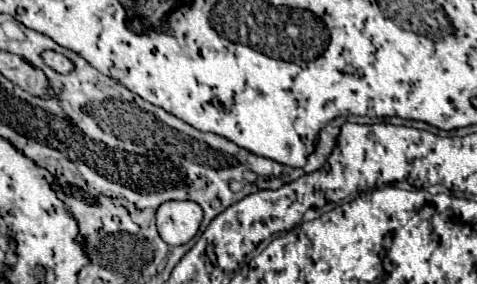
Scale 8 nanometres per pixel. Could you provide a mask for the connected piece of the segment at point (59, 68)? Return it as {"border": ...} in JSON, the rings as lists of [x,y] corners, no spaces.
{"border":[[[44,50],[44,54],[40,54],[40,56],[56,72],[62,72],[64,74],[64,72],[70,72],[72,70],[72,62],[66,56],[62,56],[62,54],[56,54],[52,50]]]}

